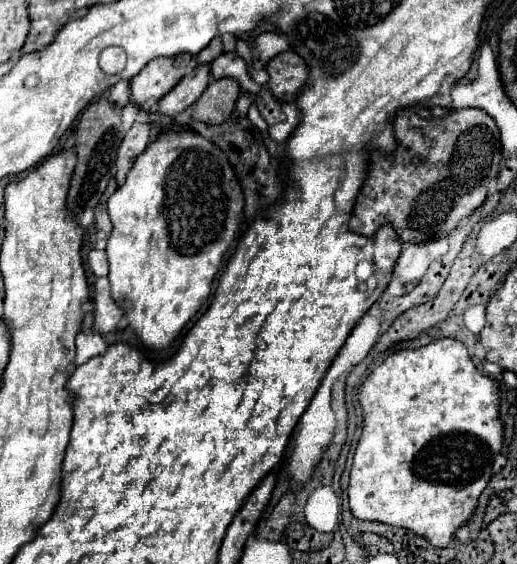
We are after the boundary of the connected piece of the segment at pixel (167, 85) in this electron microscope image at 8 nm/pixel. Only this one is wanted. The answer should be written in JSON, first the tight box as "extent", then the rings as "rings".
{"extent":[129,52,193,108],"rings":[[[183,52],[181,56],[173,58],[157,58],[149,62],[143,72],[139,72],[131,80],[131,100],[129,104],[143,108],[153,104],[155,100],[159,102],[185,74],[185,68],[193,56]]]}

